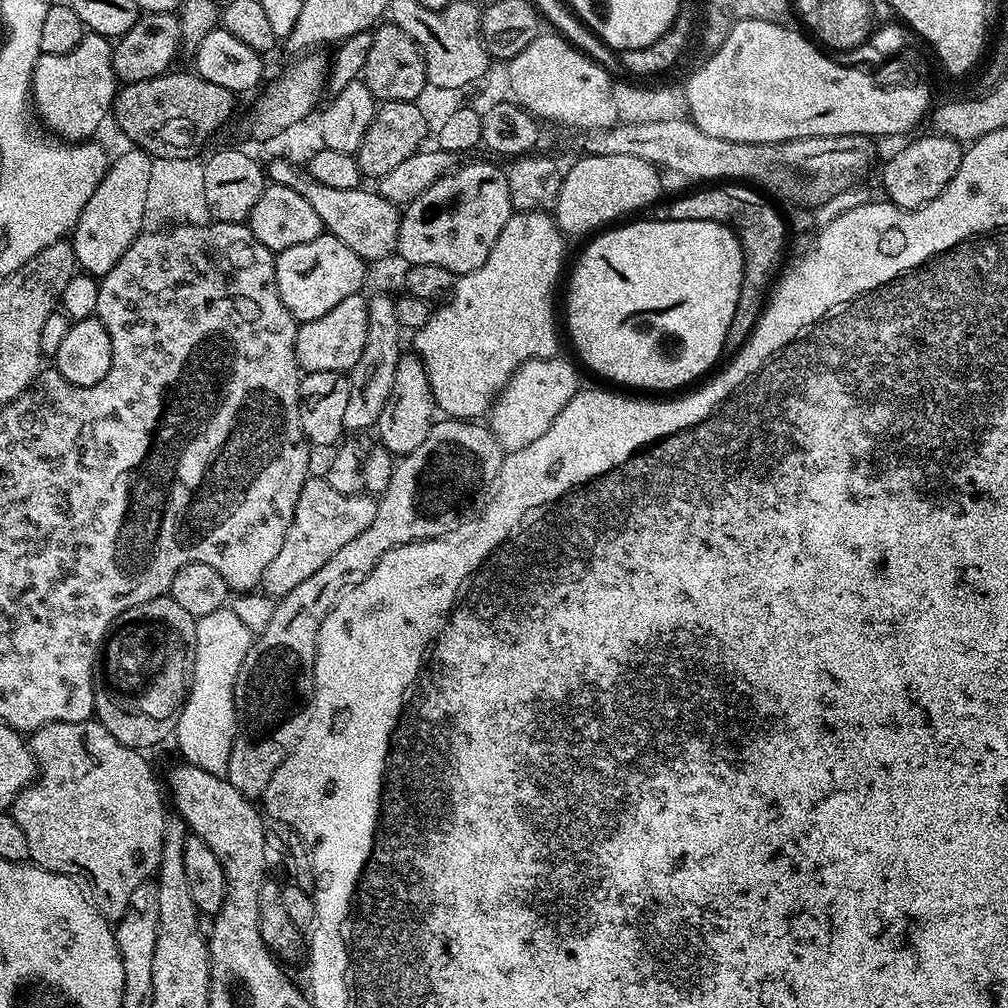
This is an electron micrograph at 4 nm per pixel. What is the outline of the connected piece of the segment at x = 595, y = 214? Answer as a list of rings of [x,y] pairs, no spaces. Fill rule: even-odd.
[[[584,154],[581,157],[569,168],[567,165],[562,190],[558,190],[558,202],[554,209],[556,225],[569,237],[587,237],[605,226],[615,225],[636,214],[631,212],[636,212],[659,198],[661,173],[655,164],[642,158],[630,158],[630,154]]]

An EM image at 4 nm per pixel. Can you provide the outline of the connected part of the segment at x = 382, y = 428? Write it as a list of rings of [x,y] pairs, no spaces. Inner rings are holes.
[[[415,354],[401,355],[398,370],[394,370],[390,398],[386,398],[386,406],[382,406],[382,414],[374,429],[379,447],[392,453],[396,458],[409,456],[414,450],[418,450],[418,446],[422,446],[422,442],[426,442],[426,434],[430,434],[437,416],[436,399],[430,390],[430,380],[424,364]]]

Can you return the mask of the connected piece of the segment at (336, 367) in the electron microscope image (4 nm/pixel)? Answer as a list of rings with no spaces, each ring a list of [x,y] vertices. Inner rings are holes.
[[[364,294],[342,298],[342,302],[338,302],[334,310],[322,314],[322,318],[305,320],[297,327],[296,360],[300,364],[301,373],[351,372],[354,362],[362,358],[362,350],[366,346],[368,302],[369,297]]]

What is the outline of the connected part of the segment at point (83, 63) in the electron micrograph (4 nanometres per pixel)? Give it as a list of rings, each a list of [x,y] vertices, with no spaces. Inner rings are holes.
[[[86,34],[74,50],[66,54],[42,54],[34,66],[32,75],[32,98],[35,115],[39,123],[51,135],[65,142],[84,142],[100,128],[100,123],[109,119],[112,101],[116,99],[118,81],[112,65],[113,41],[107,36]]]

